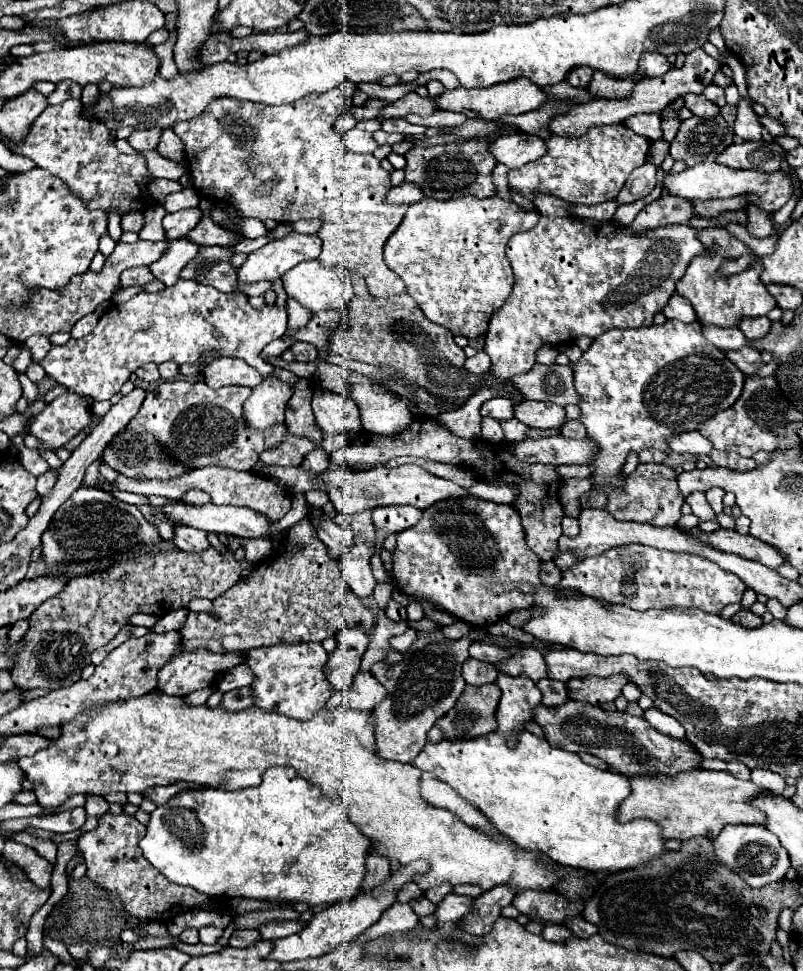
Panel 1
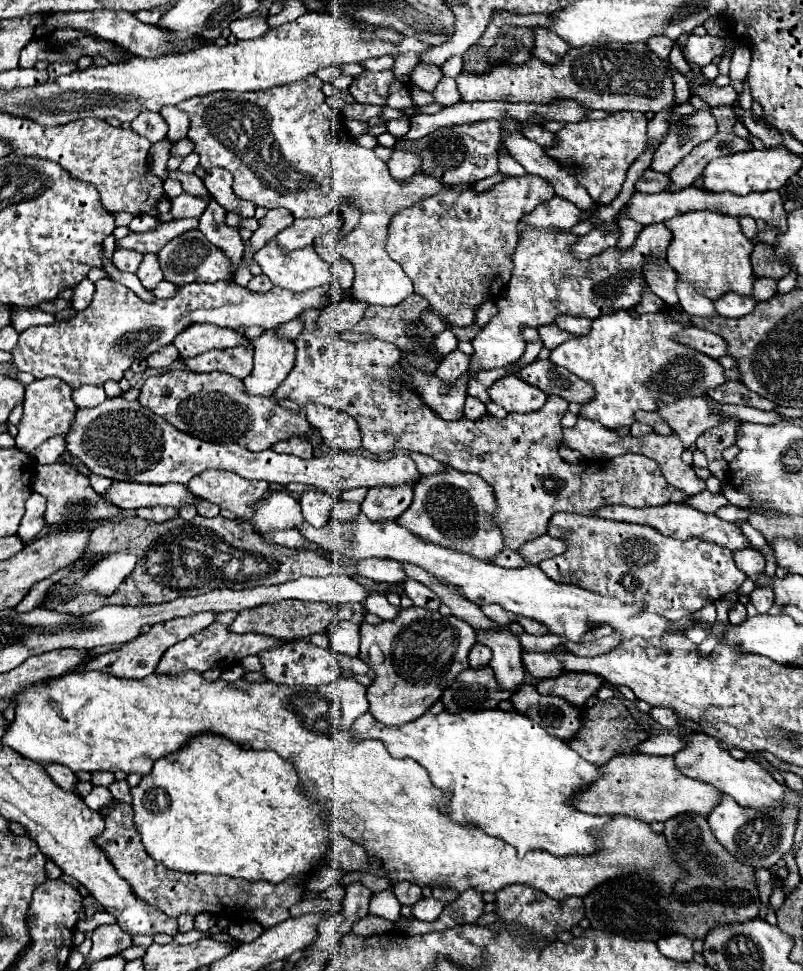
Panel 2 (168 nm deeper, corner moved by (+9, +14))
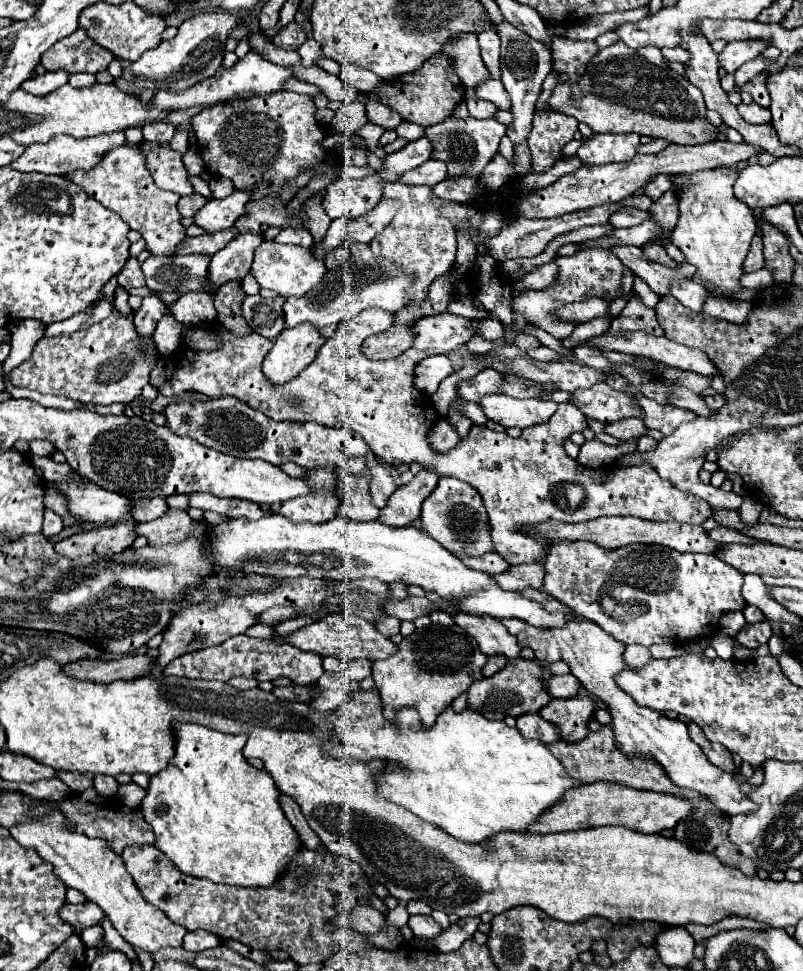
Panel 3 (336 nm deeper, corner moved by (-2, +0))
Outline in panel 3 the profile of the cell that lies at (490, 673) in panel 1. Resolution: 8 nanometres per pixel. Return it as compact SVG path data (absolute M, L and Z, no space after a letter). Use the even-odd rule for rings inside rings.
M489 656L487 664L483 666L483 676L489 678L489 676L493 676L495 672L503 670L505 666L507 666L507 658L505 658L505 656Z

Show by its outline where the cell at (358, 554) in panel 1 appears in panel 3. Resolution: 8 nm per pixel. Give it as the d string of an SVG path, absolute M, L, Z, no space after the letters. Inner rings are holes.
M339 474L339 510L338 516L351 518L355 522L367 522L379 516L379 508L375 508L369 500L369 482L363 476Z

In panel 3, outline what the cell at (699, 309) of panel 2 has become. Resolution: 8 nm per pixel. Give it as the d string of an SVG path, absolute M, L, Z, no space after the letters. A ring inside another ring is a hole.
M679 282L671 284L671 296L675 296L685 308L703 314L703 304L707 298L707 290L697 282Z

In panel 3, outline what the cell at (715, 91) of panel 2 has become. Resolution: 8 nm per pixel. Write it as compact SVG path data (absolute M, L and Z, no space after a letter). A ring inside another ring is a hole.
M741 102L741 104L737 106L737 110L739 110L739 114L743 116L743 120L747 120L747 122L751 122L751 124L767 124L767 122L771 120L771 112L769 112L767 108L761 108L761 106L755 104L755 102L751 102L751 104Z

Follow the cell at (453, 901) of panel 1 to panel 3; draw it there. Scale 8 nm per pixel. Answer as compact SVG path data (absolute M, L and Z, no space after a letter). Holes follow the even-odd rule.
M411 916L409 918L409 926L411 926L413 934L421 936L421 938L437 936L443 930L431 916Z

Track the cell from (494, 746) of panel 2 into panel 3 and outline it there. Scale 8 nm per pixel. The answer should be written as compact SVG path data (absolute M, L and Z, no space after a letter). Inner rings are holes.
M377 690L351 692L349 700L336 709L337 724L334 724L332 738L325 742L323 750L339 760L369 762L373 758L383 758L409 768L411 776L383 774L377 784L379 794L383 794L387 800L391 798L391 802L401 804L419 818L439 826L461 842L481 844L485 850L491 852L495 850L491 848L491 838L495 834L507 830L527 832L531 824L535 824L549 808L563 800L565 792L583 786L583 782L565 772L563 764L539 740L523 738L517 728L509 728L505 722L487 720L477 712L471 712L469 708L461 714L455 714L449 706L443 714L439 714L435 726L429 730L419 728L419 716L413 708L403 708L399 712L397 726L385 720L381 710L383 706Z

